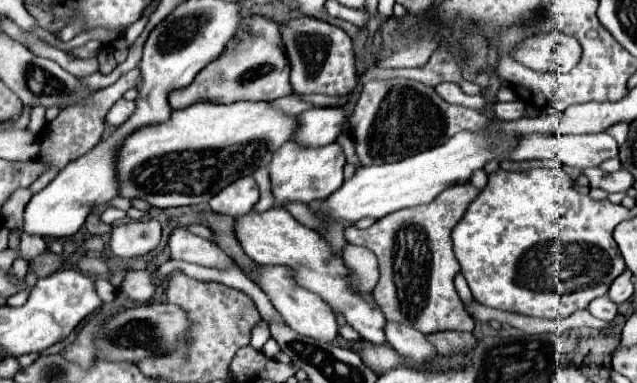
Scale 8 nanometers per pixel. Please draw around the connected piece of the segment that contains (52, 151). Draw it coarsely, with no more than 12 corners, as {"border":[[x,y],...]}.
{"border":[[140,70],[122,74],[92,106],[64,110],[40,134],[36,160],[48,170],[30,186],[46,188],[64,166],[90,152],[104,116]]}

